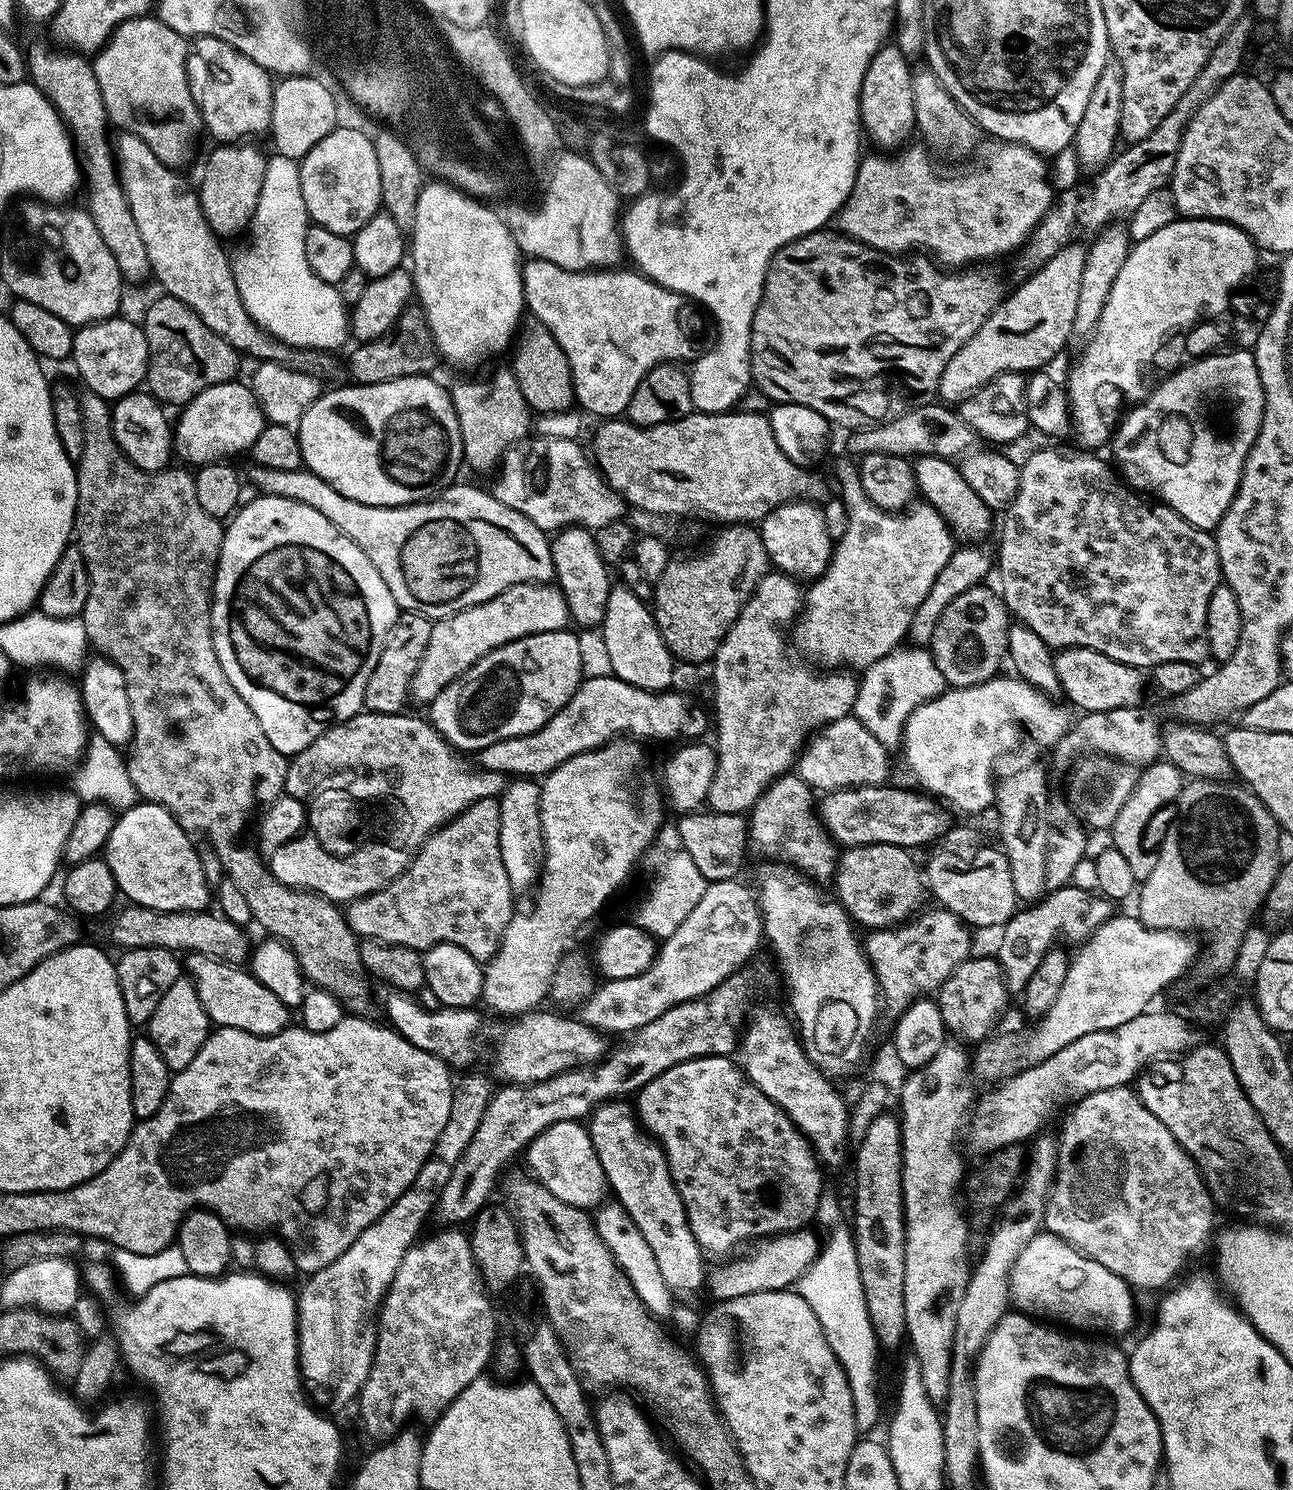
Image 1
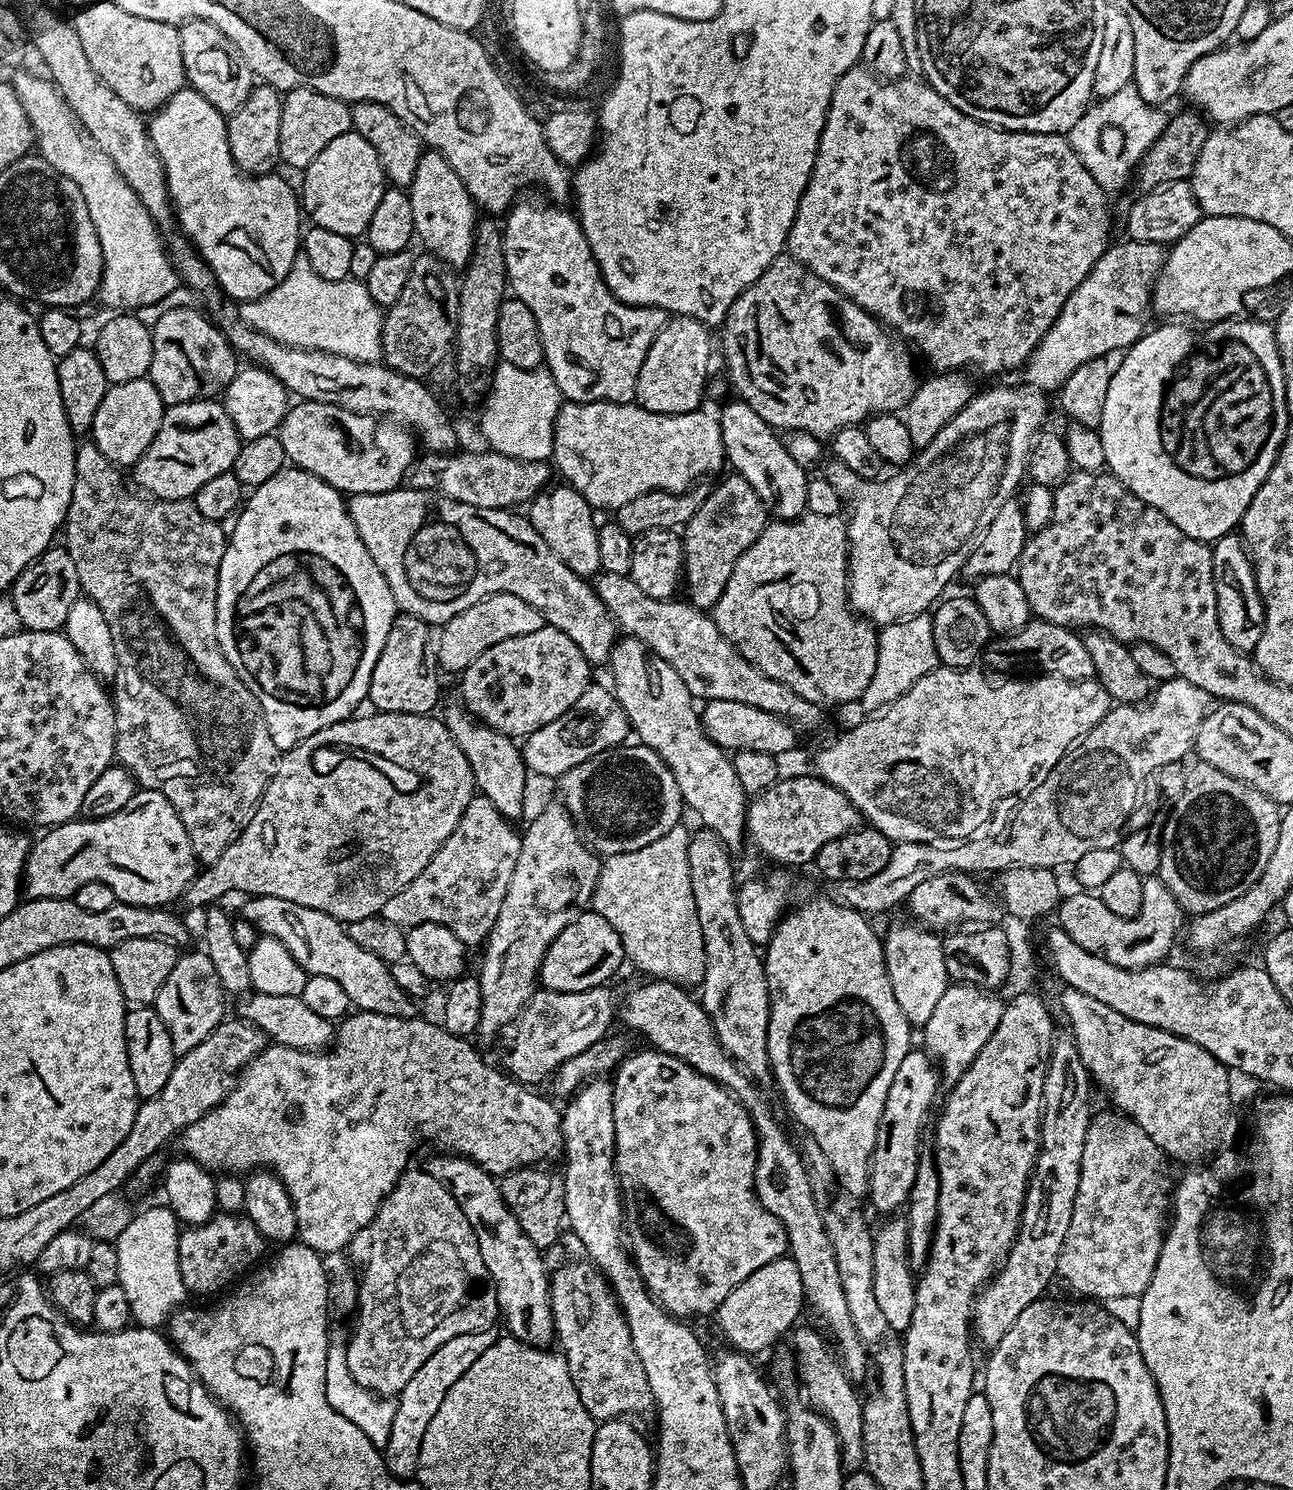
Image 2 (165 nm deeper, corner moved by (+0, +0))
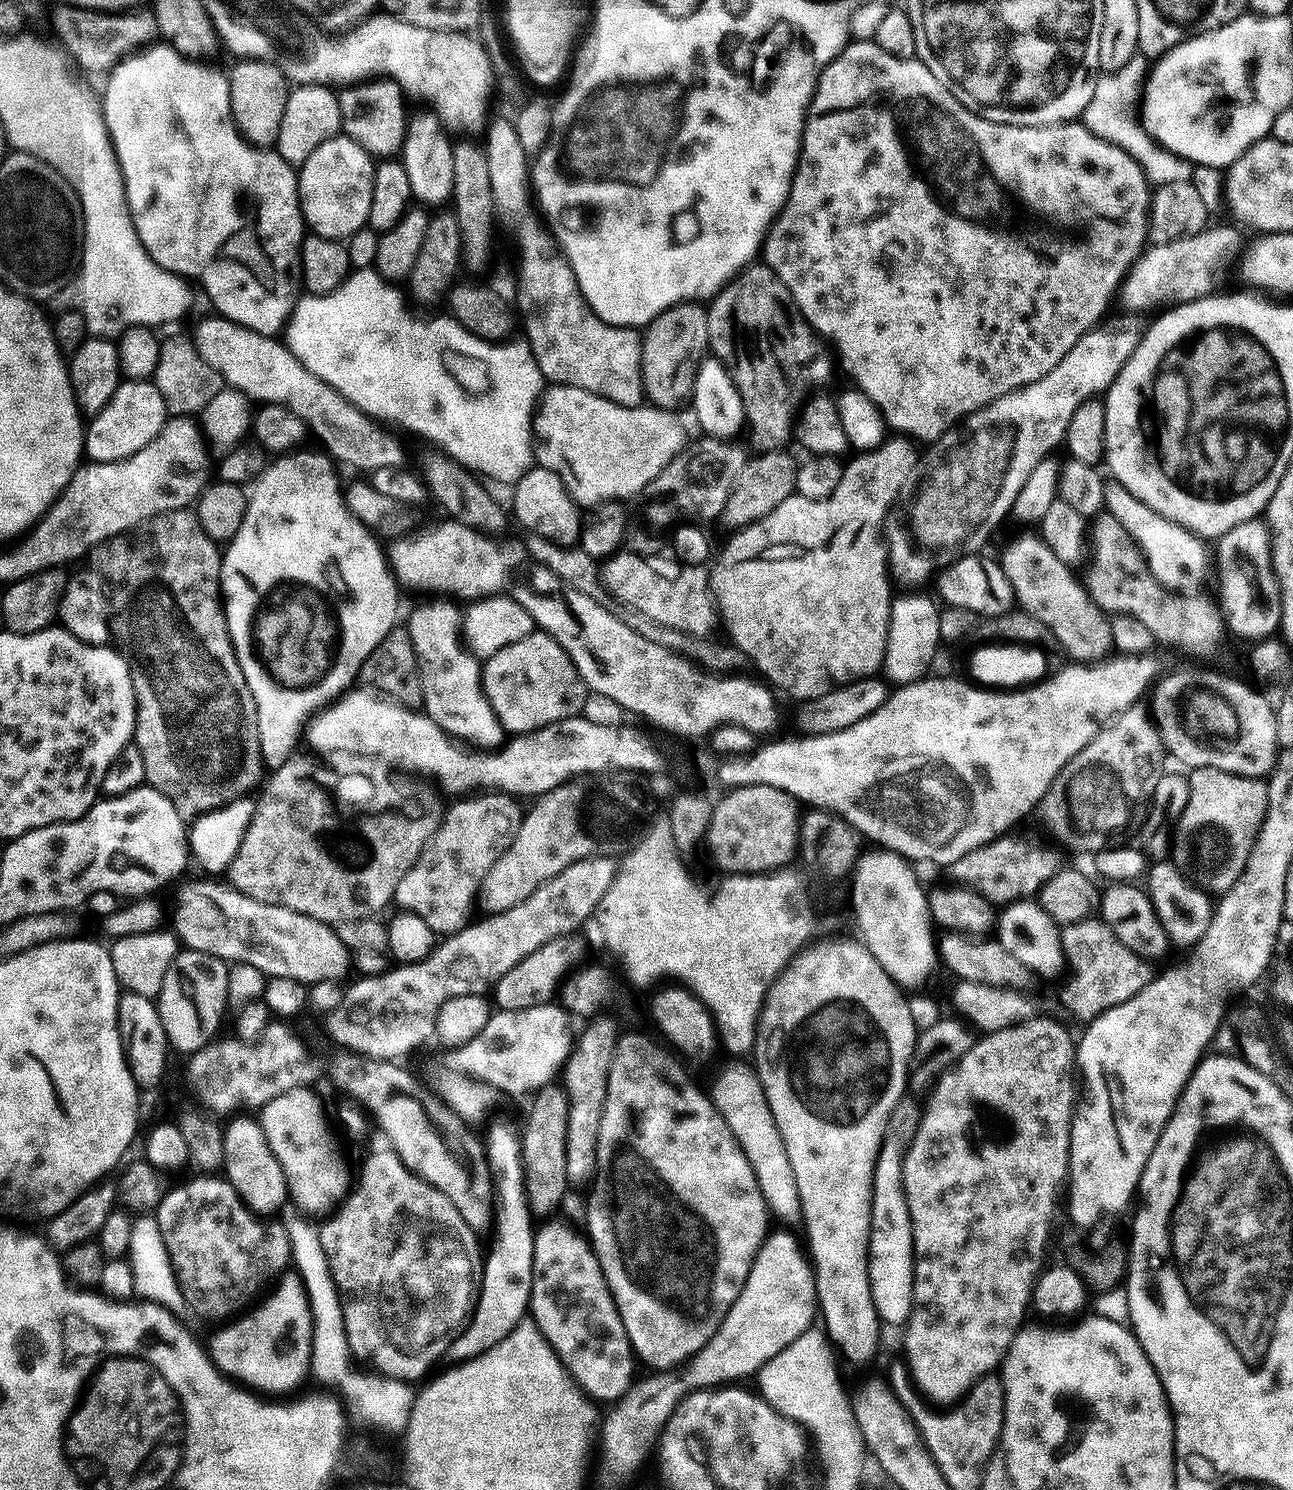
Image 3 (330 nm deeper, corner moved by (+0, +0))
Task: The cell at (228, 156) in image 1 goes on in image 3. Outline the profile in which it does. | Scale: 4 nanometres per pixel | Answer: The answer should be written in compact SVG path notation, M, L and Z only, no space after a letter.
M241 59L227 73L230 90L232 120L240 135L258 148L271 149L278 138L278 126L282 126L282 114L286 111L286 98L290 81L284 71L265 60Z

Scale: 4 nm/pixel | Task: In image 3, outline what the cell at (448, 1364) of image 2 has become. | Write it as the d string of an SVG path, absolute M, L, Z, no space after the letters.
M496 1120L483 1140L488 1171L494 1177L494 1217L496 1237L486 1248L482 1271L478 1276L478 1295L471 1317L454 1343L448 1347L447 1359L452 1362L473 1360L478 1354L498 1346L525 1319L528 1299L534 1294L534 1261L538 1249L534 1246L534 1219L524 1193L524 1163L520 1160L518 1128L504 1120Z

